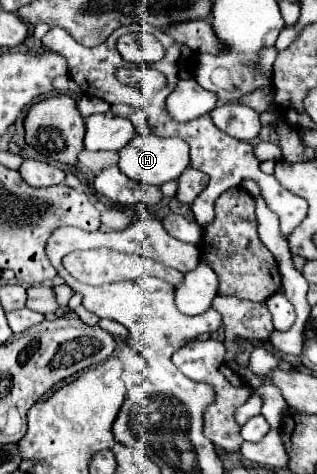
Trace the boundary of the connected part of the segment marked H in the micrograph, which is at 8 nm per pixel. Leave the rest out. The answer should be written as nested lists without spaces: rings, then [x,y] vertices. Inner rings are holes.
[[[136,135],[122,151],[118,151],[120,171],[144,185],[162,185],[174,181],[188,167],[188,145],[176,137],[156,137],[156,135]]]

